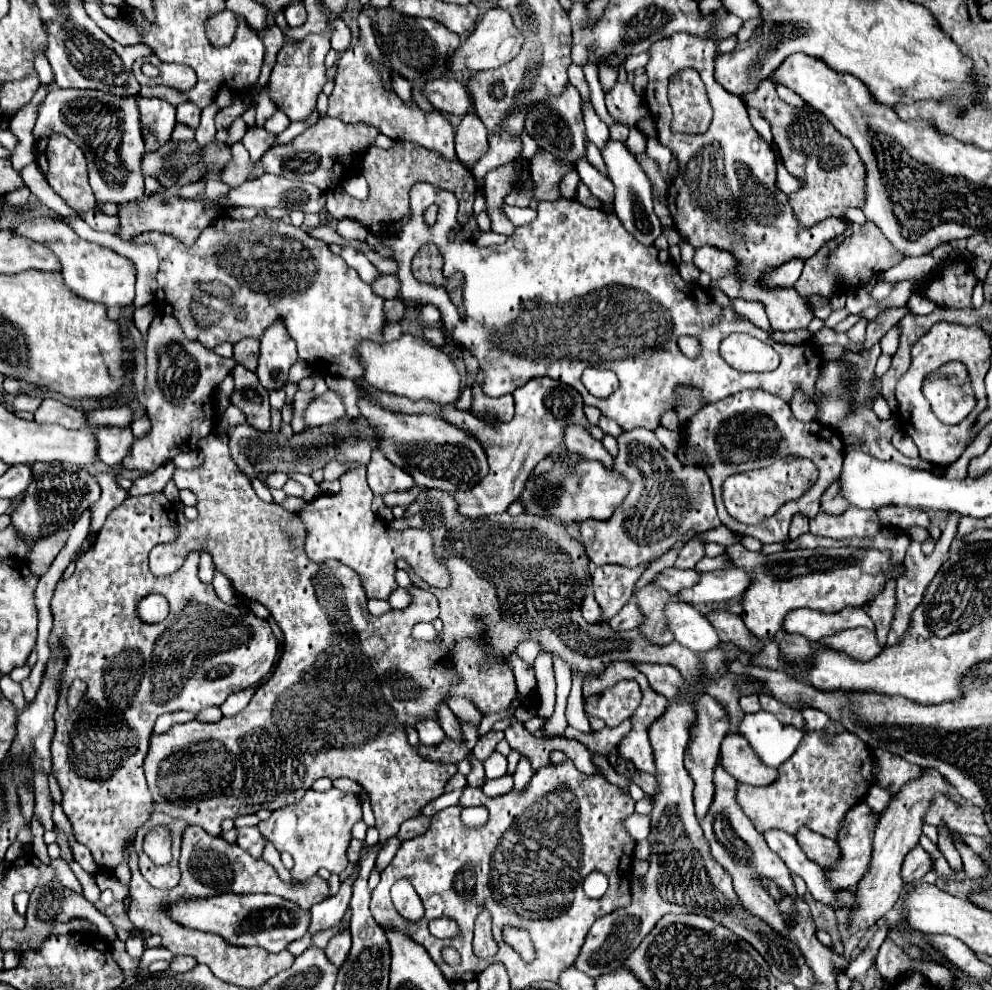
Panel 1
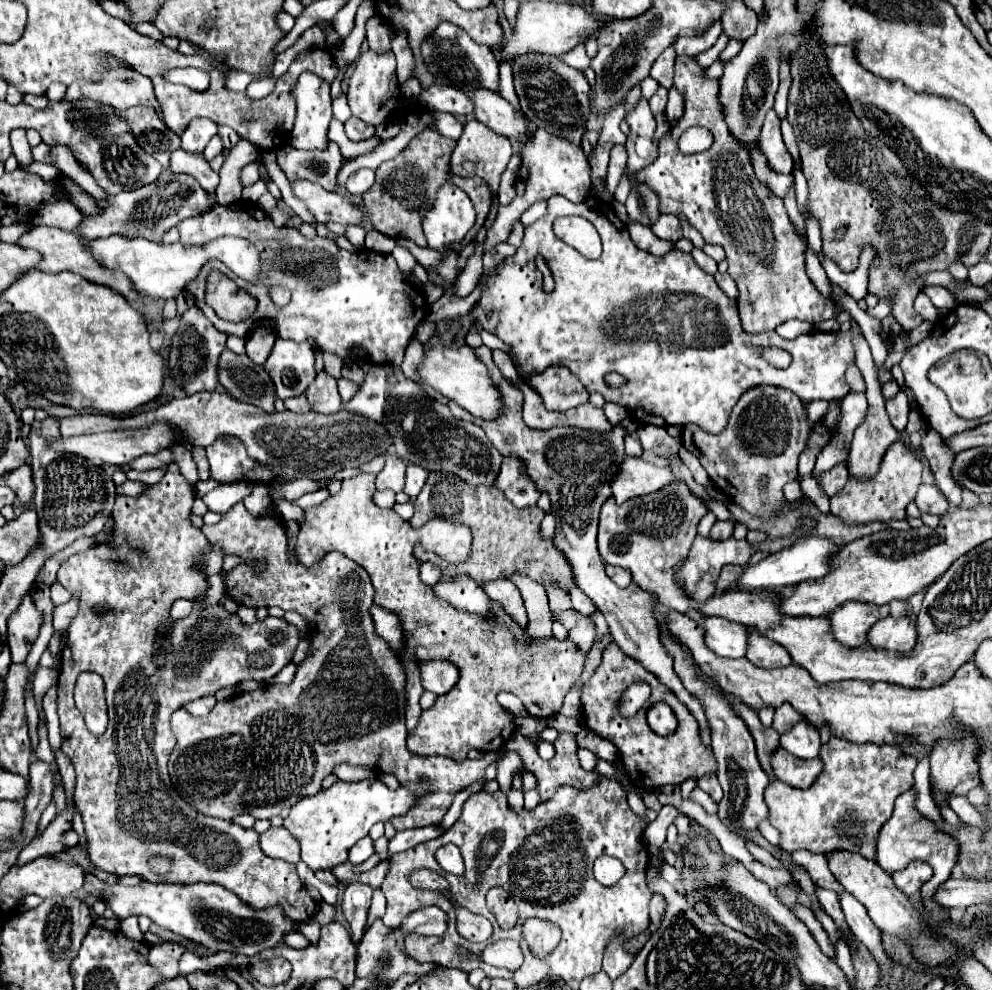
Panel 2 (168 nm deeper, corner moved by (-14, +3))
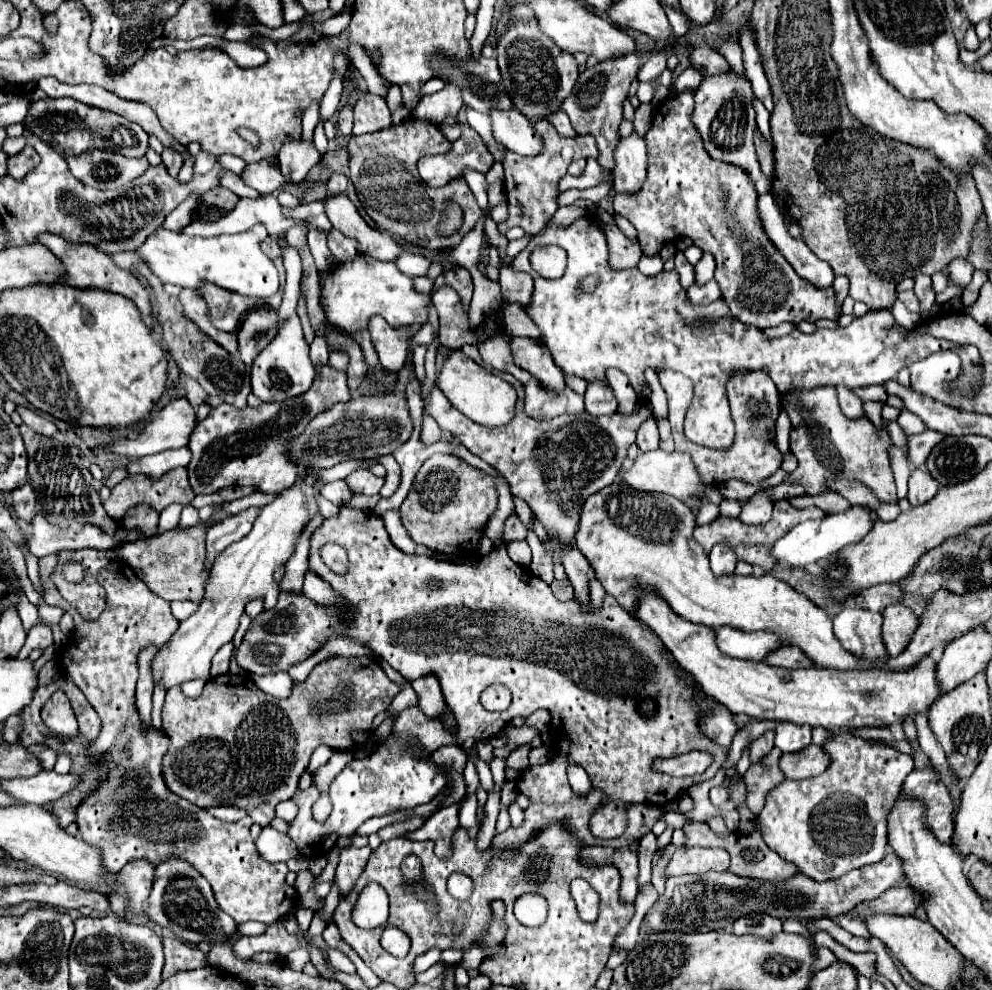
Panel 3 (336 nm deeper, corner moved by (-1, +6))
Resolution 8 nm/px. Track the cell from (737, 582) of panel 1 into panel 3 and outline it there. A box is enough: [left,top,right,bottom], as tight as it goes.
[771,505,875,569]

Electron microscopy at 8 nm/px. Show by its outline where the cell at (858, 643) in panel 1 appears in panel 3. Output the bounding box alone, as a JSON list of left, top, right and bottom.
[883,603,917,657]

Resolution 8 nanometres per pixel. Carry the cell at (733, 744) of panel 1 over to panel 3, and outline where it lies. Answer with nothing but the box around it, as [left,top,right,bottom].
[781,745,829,779]

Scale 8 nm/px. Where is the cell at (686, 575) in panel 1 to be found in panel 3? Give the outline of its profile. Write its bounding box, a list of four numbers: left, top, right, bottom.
[709,543,739,575]

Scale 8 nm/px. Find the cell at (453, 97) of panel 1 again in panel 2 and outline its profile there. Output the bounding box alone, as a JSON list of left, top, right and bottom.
[470,88,526,140]

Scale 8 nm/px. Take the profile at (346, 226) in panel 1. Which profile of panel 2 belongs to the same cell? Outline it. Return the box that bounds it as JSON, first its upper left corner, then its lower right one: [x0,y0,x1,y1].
[366,228,396,254]

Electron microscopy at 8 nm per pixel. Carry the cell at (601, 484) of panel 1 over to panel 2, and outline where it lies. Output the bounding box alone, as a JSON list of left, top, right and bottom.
[610,456,676,504]

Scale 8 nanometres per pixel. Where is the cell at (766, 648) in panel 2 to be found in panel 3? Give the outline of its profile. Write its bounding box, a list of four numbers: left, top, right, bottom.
[767,647,813,669]

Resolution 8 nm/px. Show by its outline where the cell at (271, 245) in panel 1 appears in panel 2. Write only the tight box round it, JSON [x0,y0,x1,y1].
[176,200,426,366]

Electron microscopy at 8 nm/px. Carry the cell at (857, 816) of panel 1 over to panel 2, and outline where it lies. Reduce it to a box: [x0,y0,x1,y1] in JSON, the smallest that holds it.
[874,790,958,928]

